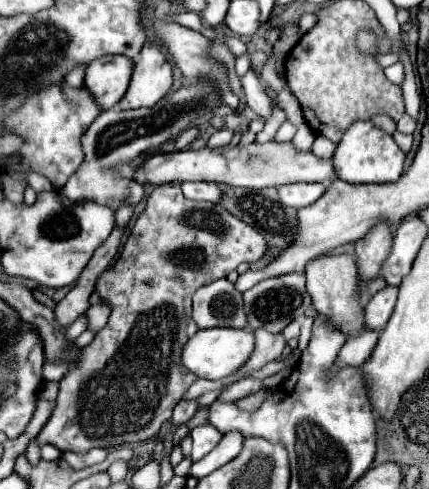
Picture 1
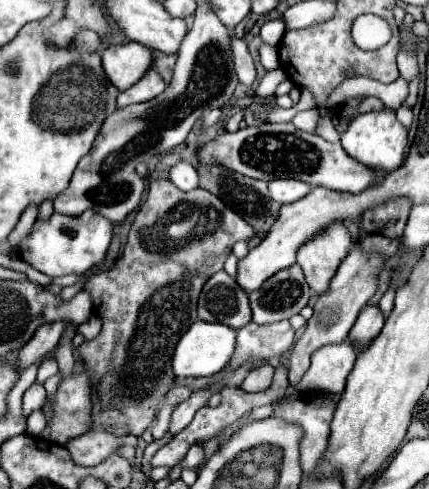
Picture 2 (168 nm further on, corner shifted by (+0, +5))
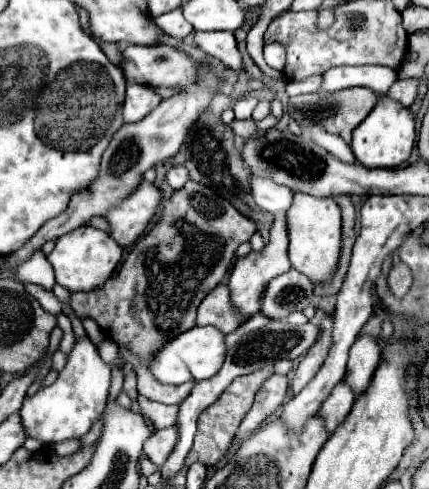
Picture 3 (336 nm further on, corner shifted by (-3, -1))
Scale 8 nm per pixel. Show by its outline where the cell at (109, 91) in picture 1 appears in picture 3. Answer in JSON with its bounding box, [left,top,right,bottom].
[122,44,196,90]

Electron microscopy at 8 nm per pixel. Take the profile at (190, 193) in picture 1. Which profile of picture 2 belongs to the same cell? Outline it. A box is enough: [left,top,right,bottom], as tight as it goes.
[171,162,199,192]

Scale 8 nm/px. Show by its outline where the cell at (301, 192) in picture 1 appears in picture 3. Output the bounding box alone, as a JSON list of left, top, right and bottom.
[250,174,294,214]

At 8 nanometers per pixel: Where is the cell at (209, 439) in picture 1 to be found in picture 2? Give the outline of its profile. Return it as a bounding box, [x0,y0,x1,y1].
[183,444,205,468]

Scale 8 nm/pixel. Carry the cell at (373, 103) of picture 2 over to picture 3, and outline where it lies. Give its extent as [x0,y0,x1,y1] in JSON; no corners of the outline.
[288,88,378,144]

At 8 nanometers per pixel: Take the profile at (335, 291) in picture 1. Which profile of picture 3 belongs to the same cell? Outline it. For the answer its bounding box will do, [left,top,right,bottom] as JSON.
[286,192,342,282]

